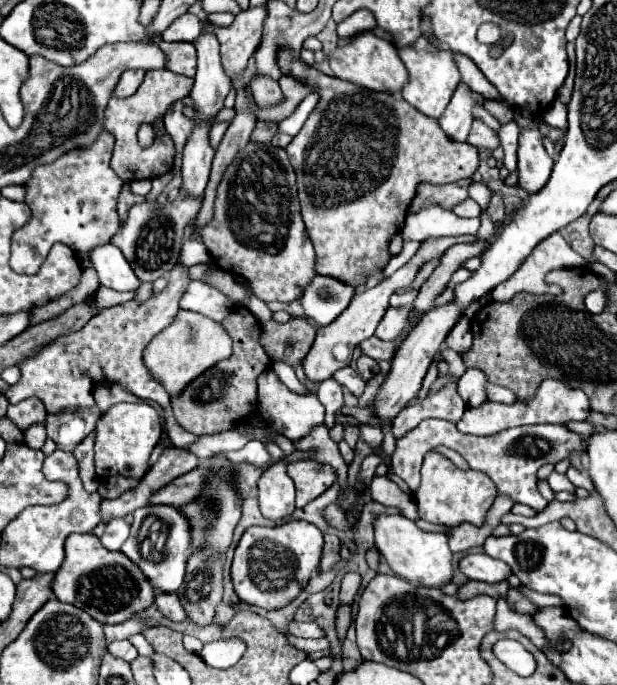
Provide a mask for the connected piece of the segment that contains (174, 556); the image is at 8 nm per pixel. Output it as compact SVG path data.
M143 506L135 510L135 522L131 526L131 534L121 546L121 552L133 560L145 578L149 578L155 594L171 594L177 592L183 584L185 564L187 564L187 548L191 544L191 530L187 518L173 506Z

